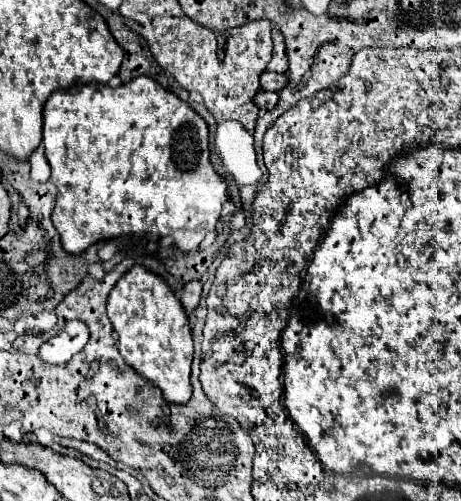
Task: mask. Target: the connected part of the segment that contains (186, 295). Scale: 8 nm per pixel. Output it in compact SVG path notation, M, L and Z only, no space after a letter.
M193 279L193 281L189 281L189 283L183 285L183 289L181 289L181 303L183 303L183 307L185 307L187 313L191 313L193 309L197 309L199 297L201 297L201 283L197 279Z

